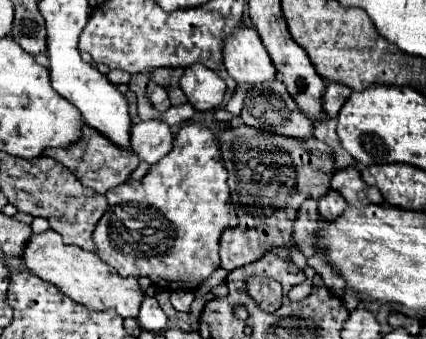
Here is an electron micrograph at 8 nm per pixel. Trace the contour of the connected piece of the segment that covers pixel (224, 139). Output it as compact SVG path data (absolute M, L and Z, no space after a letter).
M239 125L227 127L217 135L217 143L221 149L223 165L227 167L231 195L241 195L239 199L247 199L247 229L235 227L227 229L219 241L221 267L225 271L233 271L247 263L261 259L271 247L289 249L291 259L303 269L307 263L305 255L293 243L293 221L305 199L319 199L319 195L329 193L329 181L335 175L337 167L333 157L321 151L309 151L303 147L301 139L275 135L273 131L259 131L255 127Z

